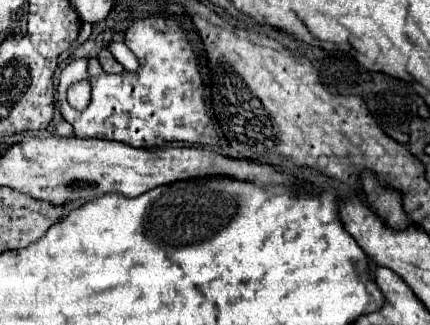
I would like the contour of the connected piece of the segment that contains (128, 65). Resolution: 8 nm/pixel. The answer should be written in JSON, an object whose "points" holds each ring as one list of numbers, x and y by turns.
{"points":[[110,42,108,50,112,52,112,56,128,70,128,72,136,72,138,70,138,58,130,52,130,48,124,42]]}

